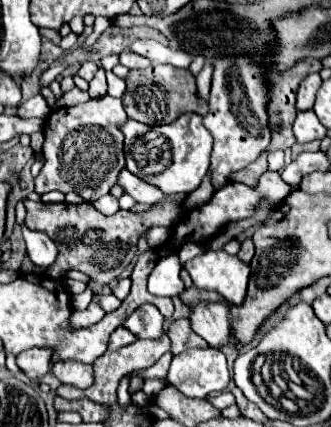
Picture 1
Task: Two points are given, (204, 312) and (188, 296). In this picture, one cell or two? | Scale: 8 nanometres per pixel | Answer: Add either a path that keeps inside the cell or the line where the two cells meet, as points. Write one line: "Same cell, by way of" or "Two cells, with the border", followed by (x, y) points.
Two cells, with the border (191, 307), (204, 302), (223, 302), (227, 304)

